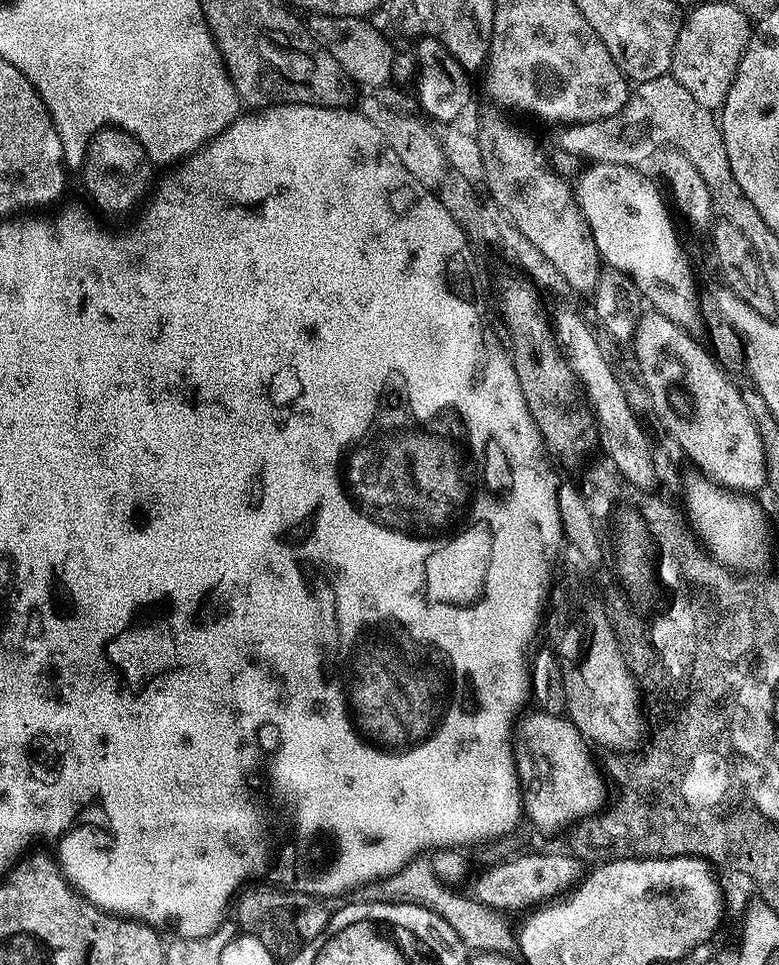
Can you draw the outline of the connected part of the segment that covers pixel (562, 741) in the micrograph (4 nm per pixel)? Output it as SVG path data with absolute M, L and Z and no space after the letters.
M541 709L534 712L525 711L514 724L513 756L515 758L516 775L520 780L521 807L523 815L540 828L558 828L566 822L586 820L593 817L605 798L606 788L596 770L596 766L588 754L585 742L576 725L564 716L548 714Z

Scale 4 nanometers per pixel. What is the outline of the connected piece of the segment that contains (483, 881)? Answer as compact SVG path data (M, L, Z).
M532 852L529 856L516 856L513 860L492 864L485 872L478 873L470 894L478 902L497 910L528 910L571 889L585 872L586 868L580 865L576 856L563 856L560 852Z

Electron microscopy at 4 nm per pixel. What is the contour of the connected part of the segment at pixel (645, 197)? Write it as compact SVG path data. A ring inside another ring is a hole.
M589 163L587 167L583 169L576 176L574 180L574 195L576 198L576 205L579 206L580 212L584 216L584 220L588 223L588 229L590 234L594 238L594 246L600 252L600 259L605 265L608 264L609 269L615 270L617 273L631 277L631 280L635 284L635 287L639 289L642 293L643 299L647 301L649 305L659 304L660 313L668 317L669 320L674 321L675 324L684 326L687 325L687 320L692 320L695 316L698 316L698 313L701 311L701 301L698 299L698 293L696 294L696 280L692 277L692 268L688 263L690 263L689 257L686 255L685 245L682 243L682 240L679 240L676 237L676 228L672 225L672 216L673 213L670 211L669 205L666 203L664 205L664 200L660 197L660 192L647 180L646 177L640 173L641 169L639 167L627 164L626 166L618 166L617 164L593 164Z

